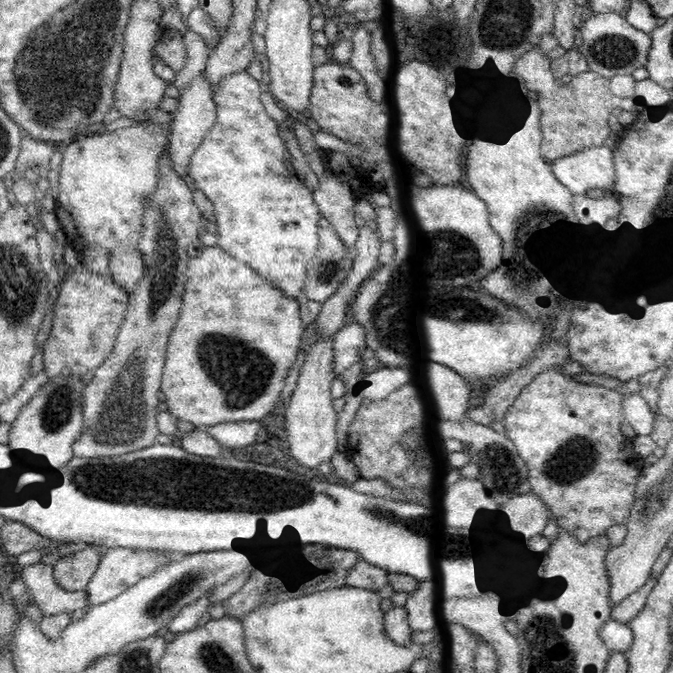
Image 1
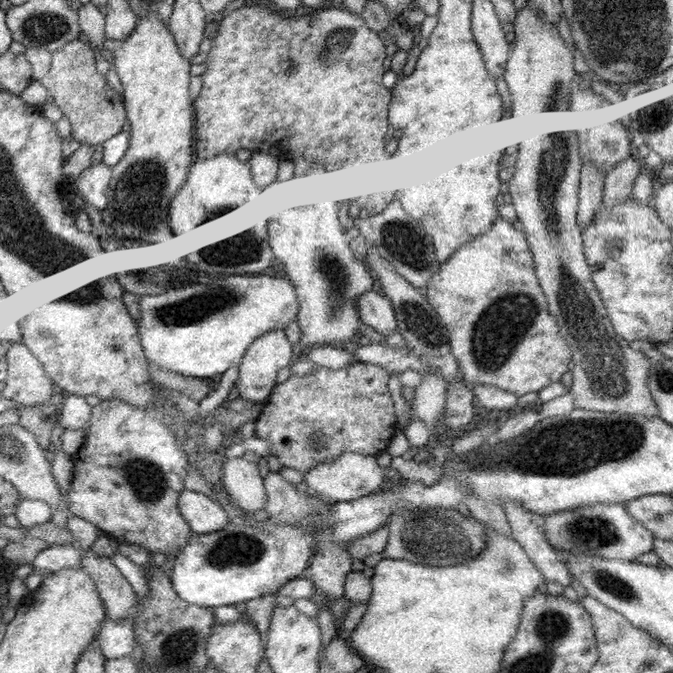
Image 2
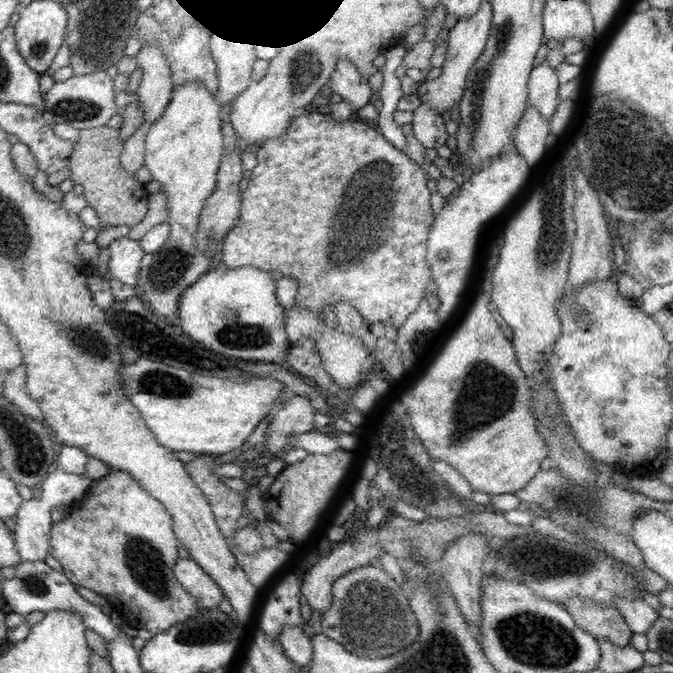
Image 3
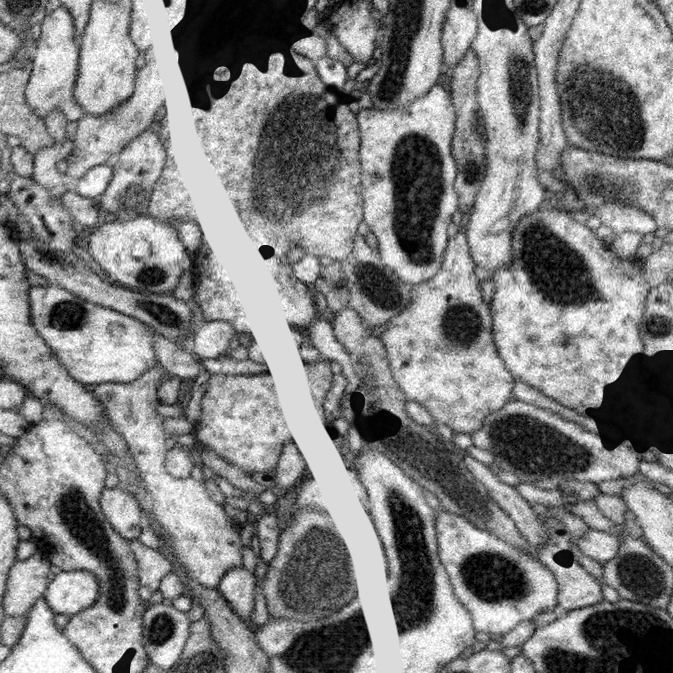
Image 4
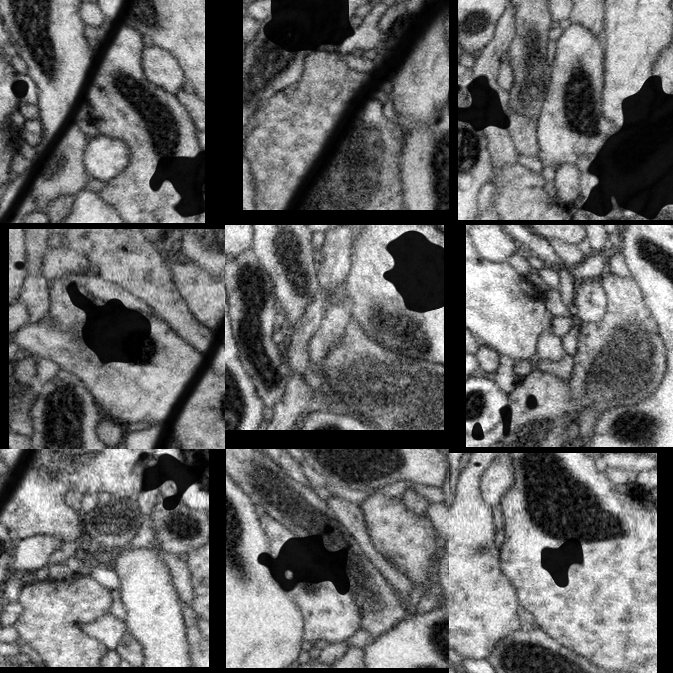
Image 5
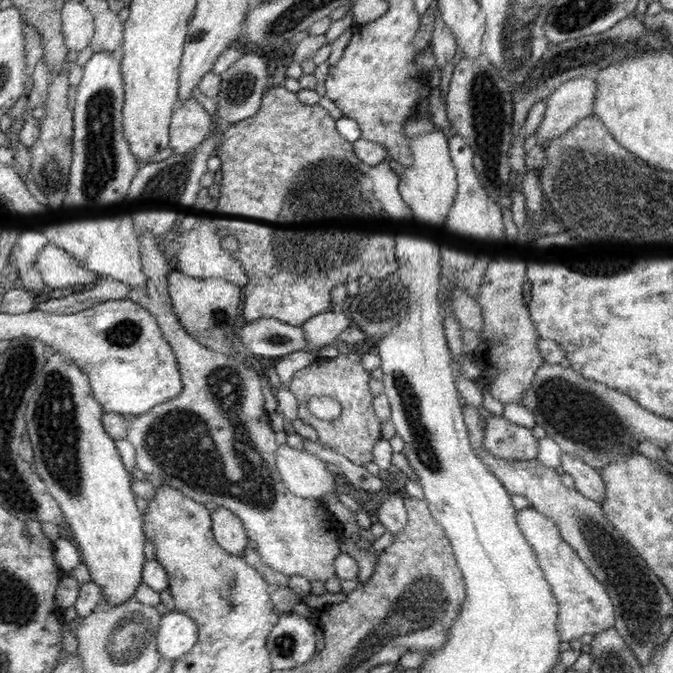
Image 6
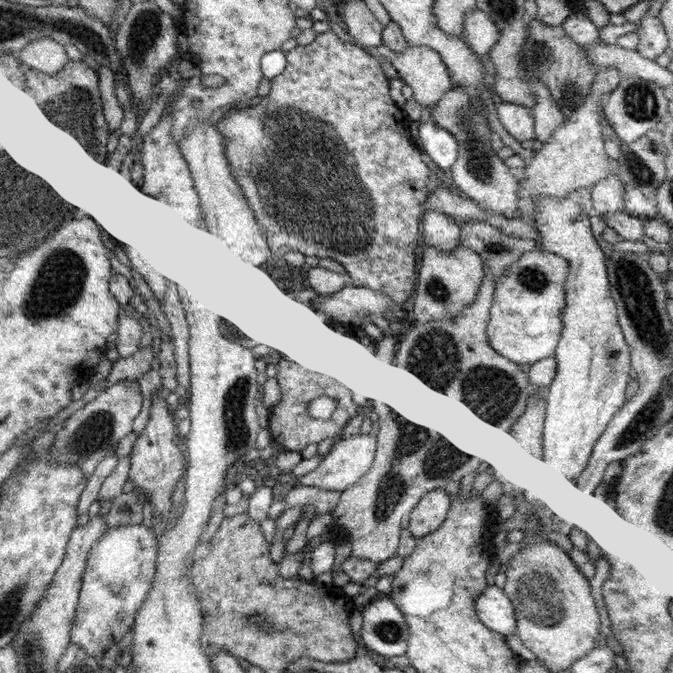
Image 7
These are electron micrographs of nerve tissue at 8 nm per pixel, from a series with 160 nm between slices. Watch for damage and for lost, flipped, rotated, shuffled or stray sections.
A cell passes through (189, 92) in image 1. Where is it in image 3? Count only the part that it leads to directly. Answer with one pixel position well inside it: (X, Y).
(529, 140)

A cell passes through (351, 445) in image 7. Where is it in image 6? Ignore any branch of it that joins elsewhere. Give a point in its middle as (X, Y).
(303, 474)

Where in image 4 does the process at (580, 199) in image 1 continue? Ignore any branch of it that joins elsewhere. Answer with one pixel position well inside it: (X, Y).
(44, 172)

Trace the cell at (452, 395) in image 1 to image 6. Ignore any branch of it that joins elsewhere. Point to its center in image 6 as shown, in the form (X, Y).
(321, 330)

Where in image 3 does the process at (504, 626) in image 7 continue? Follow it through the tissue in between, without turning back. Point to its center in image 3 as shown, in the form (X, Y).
(207, 642)

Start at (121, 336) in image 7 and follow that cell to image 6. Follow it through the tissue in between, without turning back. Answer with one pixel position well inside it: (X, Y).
(507, 350)

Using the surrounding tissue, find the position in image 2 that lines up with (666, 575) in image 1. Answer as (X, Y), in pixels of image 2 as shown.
(51, 576)

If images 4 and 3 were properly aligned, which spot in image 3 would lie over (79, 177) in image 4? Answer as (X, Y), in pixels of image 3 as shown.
(162, 239)

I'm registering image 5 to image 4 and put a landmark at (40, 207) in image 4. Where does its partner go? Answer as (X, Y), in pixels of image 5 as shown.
(109, 240)

